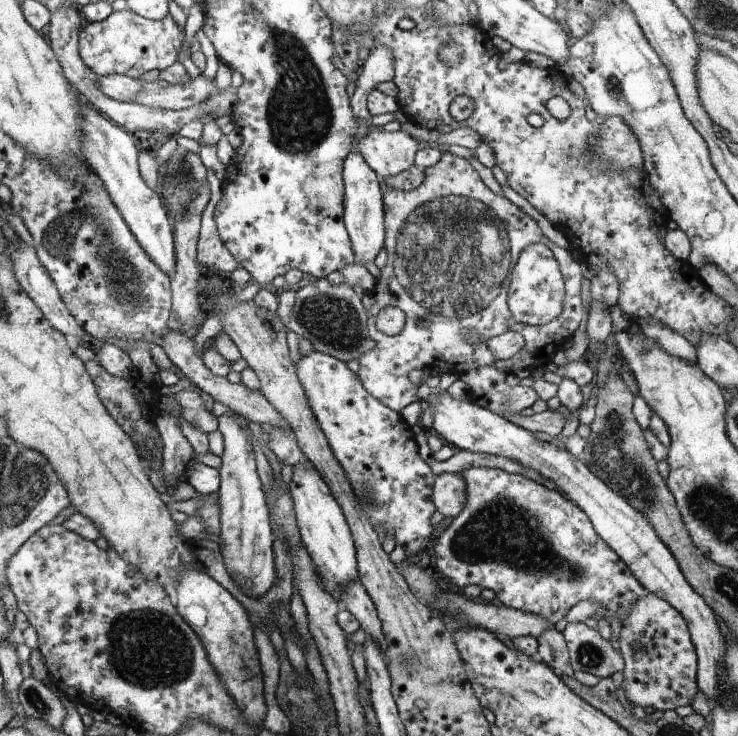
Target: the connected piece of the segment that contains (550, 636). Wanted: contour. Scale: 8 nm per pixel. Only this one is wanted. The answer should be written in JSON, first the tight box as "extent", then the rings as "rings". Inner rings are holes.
{"extent":[538,627,574,676],"rings":[[[556,627],[545,630],[538,638],[538,657],[543,660],[548,666],[551,666],[554,671],[562,670],[564,674],[572,676],[574,670],[569,662],[569,652],[566,639],[563,632],[558,631]]]}

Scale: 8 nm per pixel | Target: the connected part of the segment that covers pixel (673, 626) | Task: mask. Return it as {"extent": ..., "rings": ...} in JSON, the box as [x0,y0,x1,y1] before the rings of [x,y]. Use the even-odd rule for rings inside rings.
{"extent":[619,592,699,714],"rings":[[[652,592],[633,604],[619,639],[625,662],[622,688],[626,700],[642,708],[652,706],[656,714],[693,704],[699,694],[699,686],[696,686],[697,650],[690,640],[691,631],[686,621],[667,599]]]}

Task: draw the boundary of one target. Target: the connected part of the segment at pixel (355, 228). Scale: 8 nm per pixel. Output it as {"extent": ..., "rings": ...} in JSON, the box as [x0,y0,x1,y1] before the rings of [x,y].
{"extent":[344,150,384,264],"rings":[[[358,150],[352,151],[344,165],[344,182],[347,184],[347,200],[344,205],[344,221],[351,237],[352,248],[360,264],[374,261],[384,244],[384,203],[377,172],[364,160]]]}

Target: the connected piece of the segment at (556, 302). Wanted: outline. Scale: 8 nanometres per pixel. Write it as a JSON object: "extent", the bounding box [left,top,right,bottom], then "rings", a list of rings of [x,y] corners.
{"extent":[508,243,565,325],"rings":[[[532,243],[519,254],[519,264],[512,273],[508,306],[513,317],[525,325],[547,325],[563,311],[565,282],[558,261],[544,243]]]}

